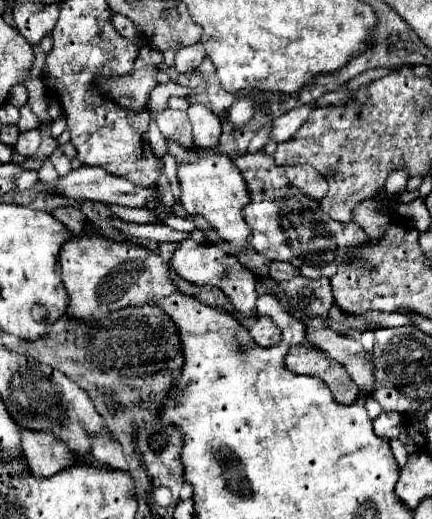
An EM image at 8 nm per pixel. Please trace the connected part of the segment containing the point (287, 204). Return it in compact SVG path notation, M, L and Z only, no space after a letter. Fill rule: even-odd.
M264 151L244 153L236 157L234 163L248 187L250 201L248 205L244 205L242 215L252 229L250 243L258 253L274 261L288 261L296 265L304 277L320 279L332 277L336 273L336 265L344 263L350 251L364 243L366 233L356 223L340 223L330 219L320 209L320 203L316 199L306 197L298 187L288 183L284 167ZM260 155L266 157L266 161L258 161Z

